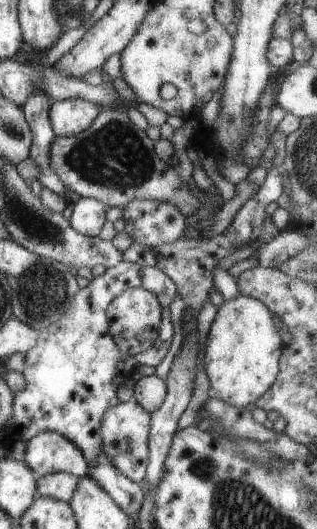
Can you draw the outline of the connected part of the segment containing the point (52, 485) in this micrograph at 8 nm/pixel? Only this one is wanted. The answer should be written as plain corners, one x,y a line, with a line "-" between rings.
52,472
38,478
36,498
49,497
69,502
75,494
80,478
71,473

